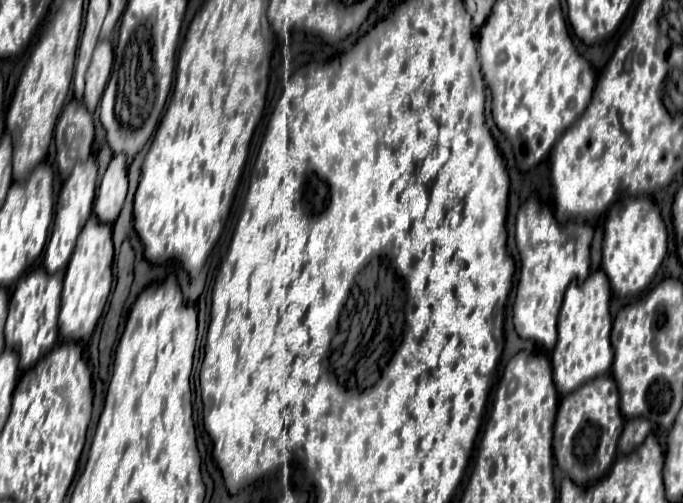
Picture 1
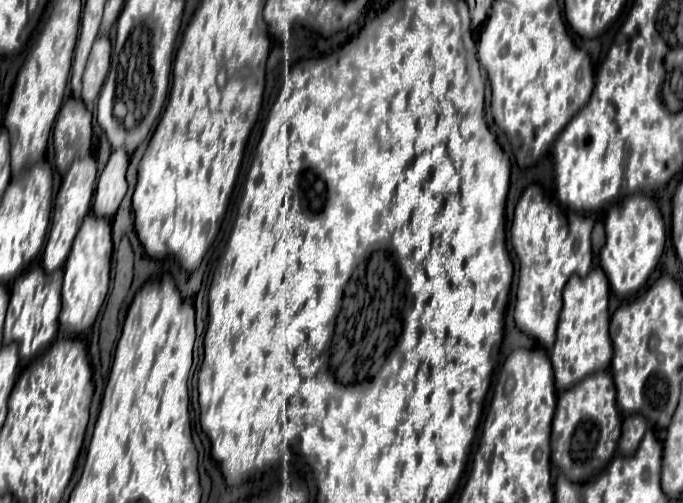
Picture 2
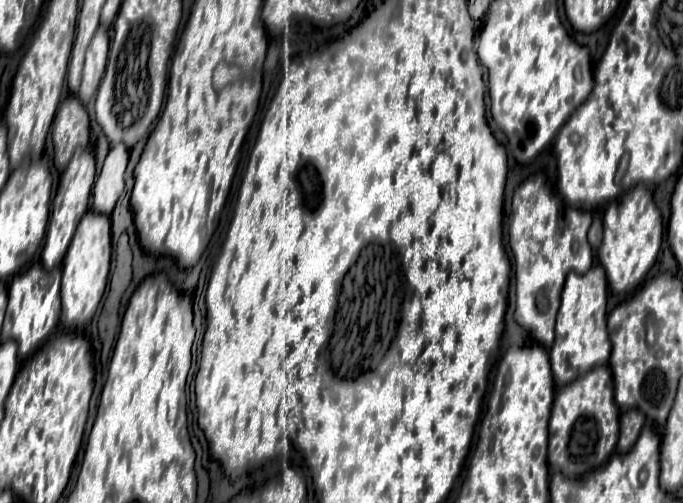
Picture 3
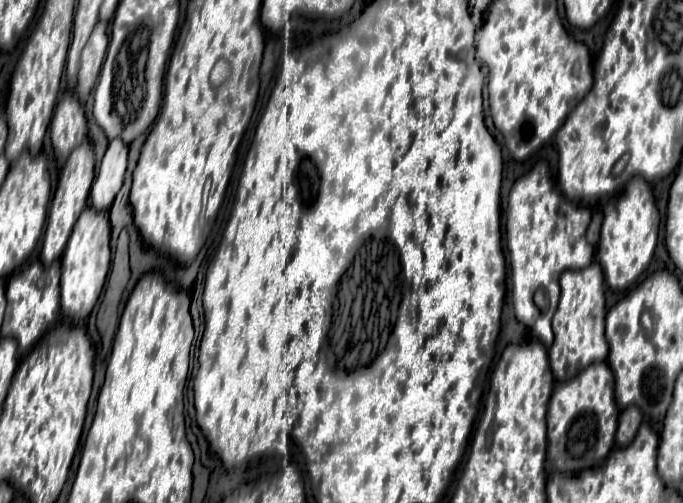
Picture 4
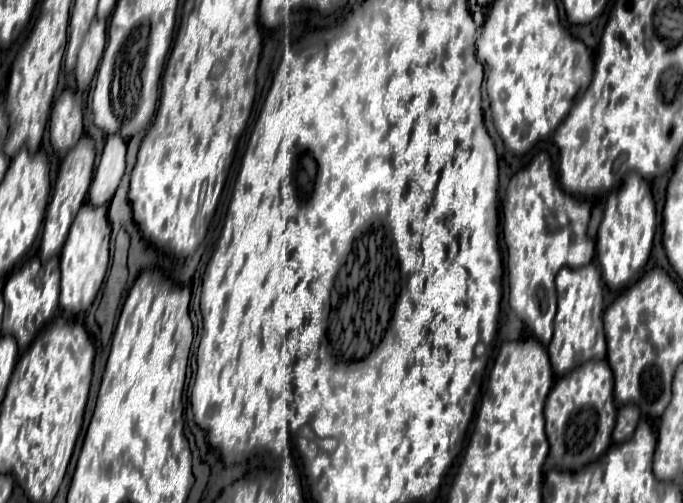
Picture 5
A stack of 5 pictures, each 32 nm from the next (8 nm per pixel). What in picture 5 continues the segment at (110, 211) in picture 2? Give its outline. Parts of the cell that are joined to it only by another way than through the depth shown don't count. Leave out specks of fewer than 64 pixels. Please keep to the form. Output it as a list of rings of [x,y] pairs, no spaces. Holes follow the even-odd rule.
[[[108,136],[100,164],[94,172],[94,180],[88,190],[90,204],[100,206],[112,200],[116,186],[124,174],[124,156],[126,156],[126,140],[122,140],[122,136]]]

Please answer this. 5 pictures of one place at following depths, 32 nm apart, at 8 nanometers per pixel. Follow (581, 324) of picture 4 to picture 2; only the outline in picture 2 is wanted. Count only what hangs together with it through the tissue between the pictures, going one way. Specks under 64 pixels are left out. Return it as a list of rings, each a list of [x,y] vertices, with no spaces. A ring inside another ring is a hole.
[[[592,268],[584,278],[570,276],[562,294],[562,302],[556,344],[550,354],[558,390],[570,388],[596,370],[608,370],[612,360],[612,342],[608,336],[608,278],[602,268]]]

